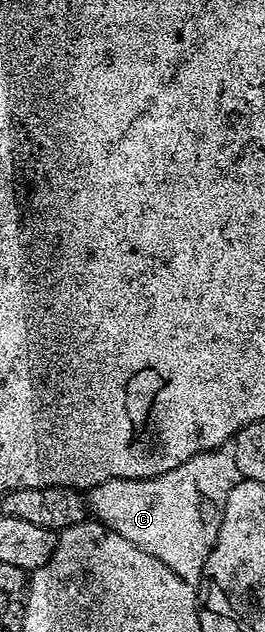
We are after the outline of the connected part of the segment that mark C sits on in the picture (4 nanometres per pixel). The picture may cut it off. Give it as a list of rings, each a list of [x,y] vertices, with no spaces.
[[[224,447],[193,455],[193,459],[181,463],[181,467],[173,467],[173,471],[165,471],[165,475],[144,481],[114,477],[94,485],[86,499],[94,520],[117,531],[121,539],[129,539],[133,547],[141,547],[141,551],[153,555],[153,559],[161,559],[161,563],[181,575],[181,579],[197,583],[217,543],[229,491],[233,491],[240,480],[235,450]]]

